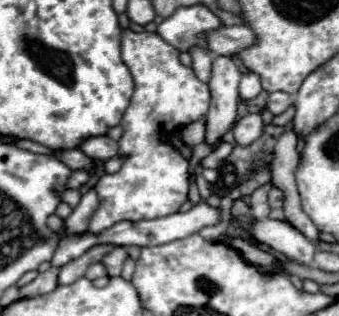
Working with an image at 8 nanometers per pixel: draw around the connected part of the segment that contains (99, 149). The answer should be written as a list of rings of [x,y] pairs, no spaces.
[[[95,136],[95,138],[87,138],[79,146],[79,150],[83,150],[93,160],[107,162],[119,154],[119,144],[115,140],[111,140],[109,136]]]

